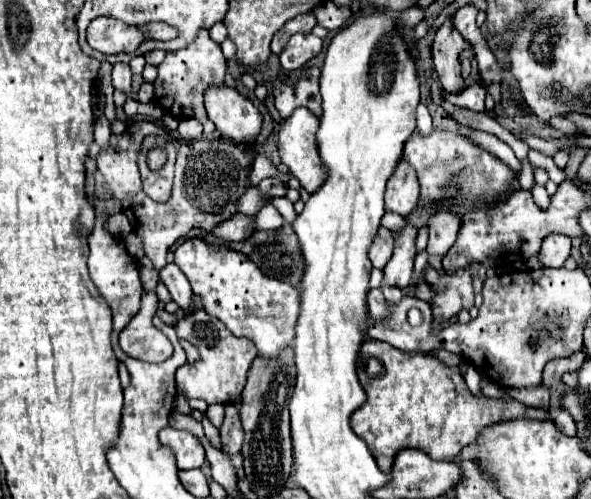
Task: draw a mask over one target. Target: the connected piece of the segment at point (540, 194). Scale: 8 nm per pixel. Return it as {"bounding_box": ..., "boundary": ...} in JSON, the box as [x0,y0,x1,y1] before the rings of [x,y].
{"bounding_box":[530,183,550,209],"boundary":[[[534,183],[534,185],[532,185],[532,189],[530,189],[530,193],[534,195],[534,201],[536,201],[536,203],[540,203],[540,207],[542,207],[542,209],[544,209],[544,207],[548,207],[548,203],[550,203],[550,195],[546,193],[546,187],[544,187],[544,185]]]}

